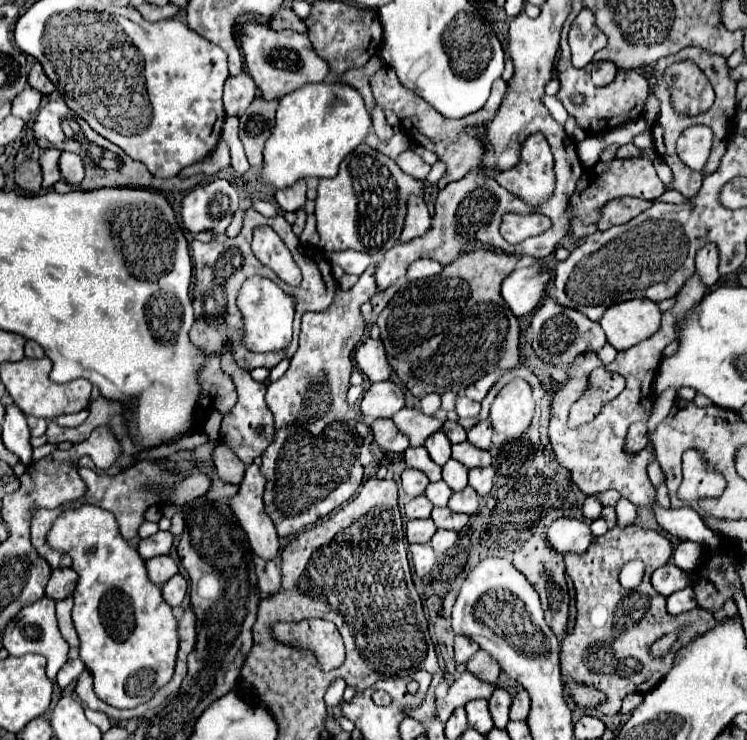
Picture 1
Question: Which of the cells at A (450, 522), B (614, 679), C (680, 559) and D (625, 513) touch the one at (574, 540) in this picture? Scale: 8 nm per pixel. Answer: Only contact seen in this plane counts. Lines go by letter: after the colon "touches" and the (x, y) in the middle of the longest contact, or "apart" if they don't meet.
A: apart
B: touches (582, 552)
C: apart
D: apart

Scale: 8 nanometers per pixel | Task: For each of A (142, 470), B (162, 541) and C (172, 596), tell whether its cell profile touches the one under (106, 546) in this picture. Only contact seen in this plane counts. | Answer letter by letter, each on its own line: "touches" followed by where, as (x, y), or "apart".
A: touches (114, 517)
B: touches (140, 555)
C: touches (164, 599)

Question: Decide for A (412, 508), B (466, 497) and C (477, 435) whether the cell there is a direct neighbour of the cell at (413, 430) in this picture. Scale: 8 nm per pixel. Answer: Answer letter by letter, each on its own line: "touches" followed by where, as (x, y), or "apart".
A: apart
B: apart
C: apart

